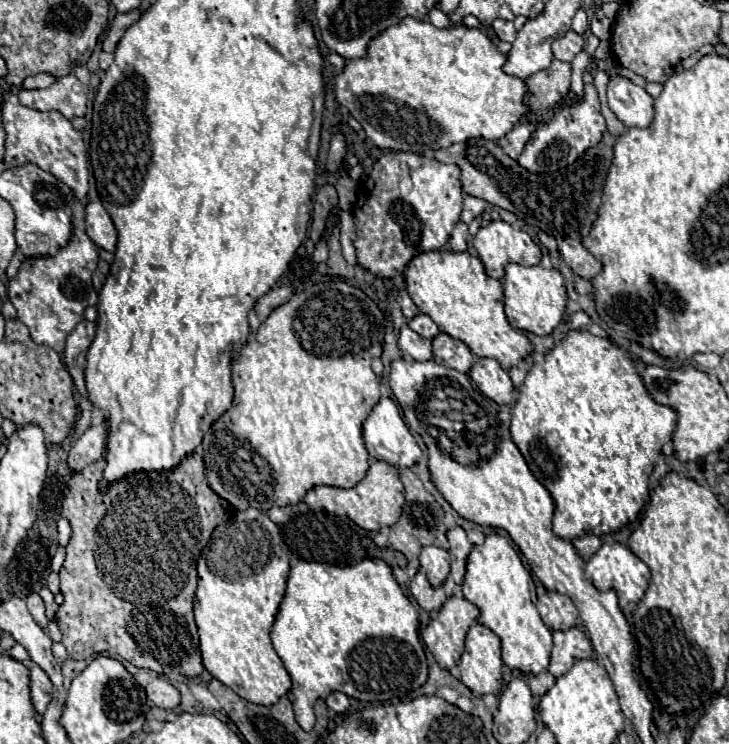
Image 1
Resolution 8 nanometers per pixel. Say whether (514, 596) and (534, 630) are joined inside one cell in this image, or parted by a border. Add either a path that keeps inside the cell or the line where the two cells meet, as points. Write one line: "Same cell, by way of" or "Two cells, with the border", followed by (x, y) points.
Same cell, by way of (519, 613), (532, 620)

